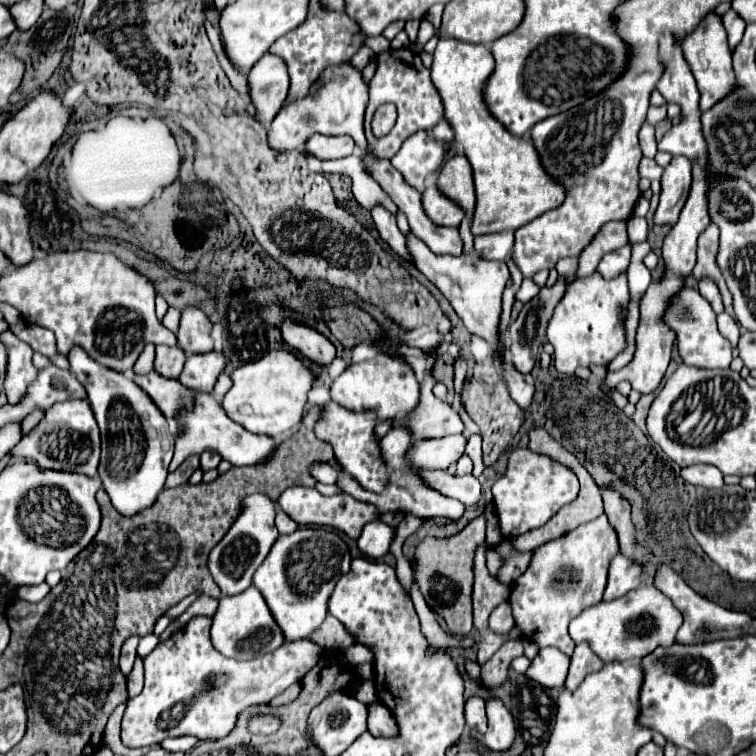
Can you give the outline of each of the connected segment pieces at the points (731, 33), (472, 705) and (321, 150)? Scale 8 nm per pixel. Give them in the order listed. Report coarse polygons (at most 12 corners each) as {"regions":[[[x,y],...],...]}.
{"regions":[[[734,10],[722,16],[728,46],[734,50],[744,34],[744,20]],[[472,696],[464,704],[466,724],[480,734],[486,730],[484,700]],[[314,134],[306,152],[320,160],[354,154],[348,136]]]}

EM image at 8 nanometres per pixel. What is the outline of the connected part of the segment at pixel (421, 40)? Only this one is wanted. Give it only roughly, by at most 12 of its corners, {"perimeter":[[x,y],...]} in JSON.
{"perimeter":[[422,20],[418,32],[418,44],[422,48],[434,34],[430,22]]}

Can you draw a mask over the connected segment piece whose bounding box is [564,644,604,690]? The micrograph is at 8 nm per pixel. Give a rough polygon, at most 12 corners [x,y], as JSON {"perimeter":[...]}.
{"perimeter":[[578,644],[570,656],[564,688],[576,690],[586,674],[604,662]]}

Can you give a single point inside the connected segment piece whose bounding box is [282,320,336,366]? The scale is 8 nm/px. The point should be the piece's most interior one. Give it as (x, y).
(313, 346)

